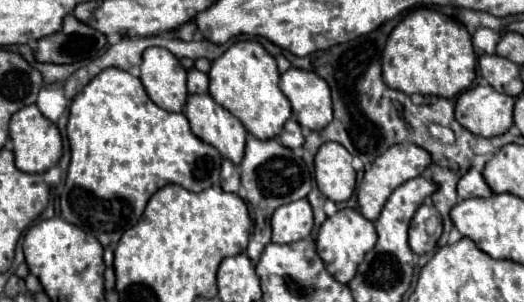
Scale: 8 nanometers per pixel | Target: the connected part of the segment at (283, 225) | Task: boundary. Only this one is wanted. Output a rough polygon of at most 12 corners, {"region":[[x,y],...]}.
{"region":[[301,199],[277,207],[271,217],[273,243],[309,237],[313,213]]}

